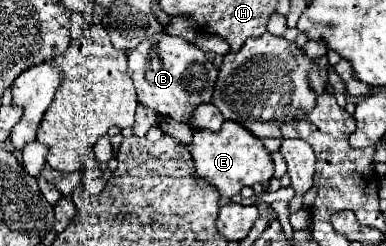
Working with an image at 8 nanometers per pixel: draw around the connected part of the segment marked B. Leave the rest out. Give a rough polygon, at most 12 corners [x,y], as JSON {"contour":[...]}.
{"contour":[[186,39],[128,51],[140,105],[192,123],[218,69]]}

